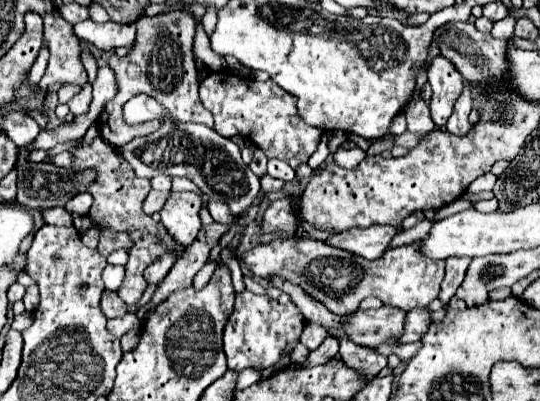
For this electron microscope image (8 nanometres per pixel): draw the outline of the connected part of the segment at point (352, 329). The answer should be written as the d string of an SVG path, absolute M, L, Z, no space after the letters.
M382 306L378 310L356 310L348 316L348 322L350 324L344 330L330 334L338 338L346 334L356 344L370 348L376 348L380 344L398 346L398 338L402 338L406 324L406 312L392 306Z

